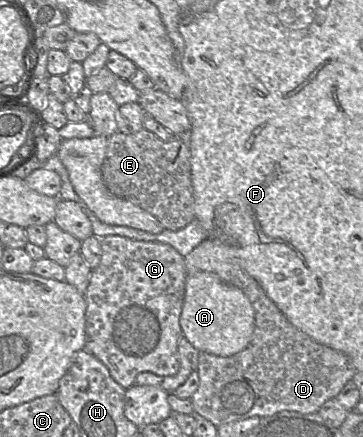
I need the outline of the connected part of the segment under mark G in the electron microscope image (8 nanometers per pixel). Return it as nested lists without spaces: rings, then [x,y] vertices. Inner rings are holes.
[[[108,235],[98,239],[100,239],[102,248],[100,264],[97,268],[92,270],[88,287],[84,293],[86,300],[86,343],[84,349],[98,358],[108,368],[111,377],[124,389],[134,385],[136,376],[142,372],[151,372],[159,376],[175,375],[180,367],[178,342],[183,336],[180,326],[180,315],[183,308],[185,286],[188,276],[185,267],[185,258],[172,246],[159,242],[137,241],[118,235]]]

